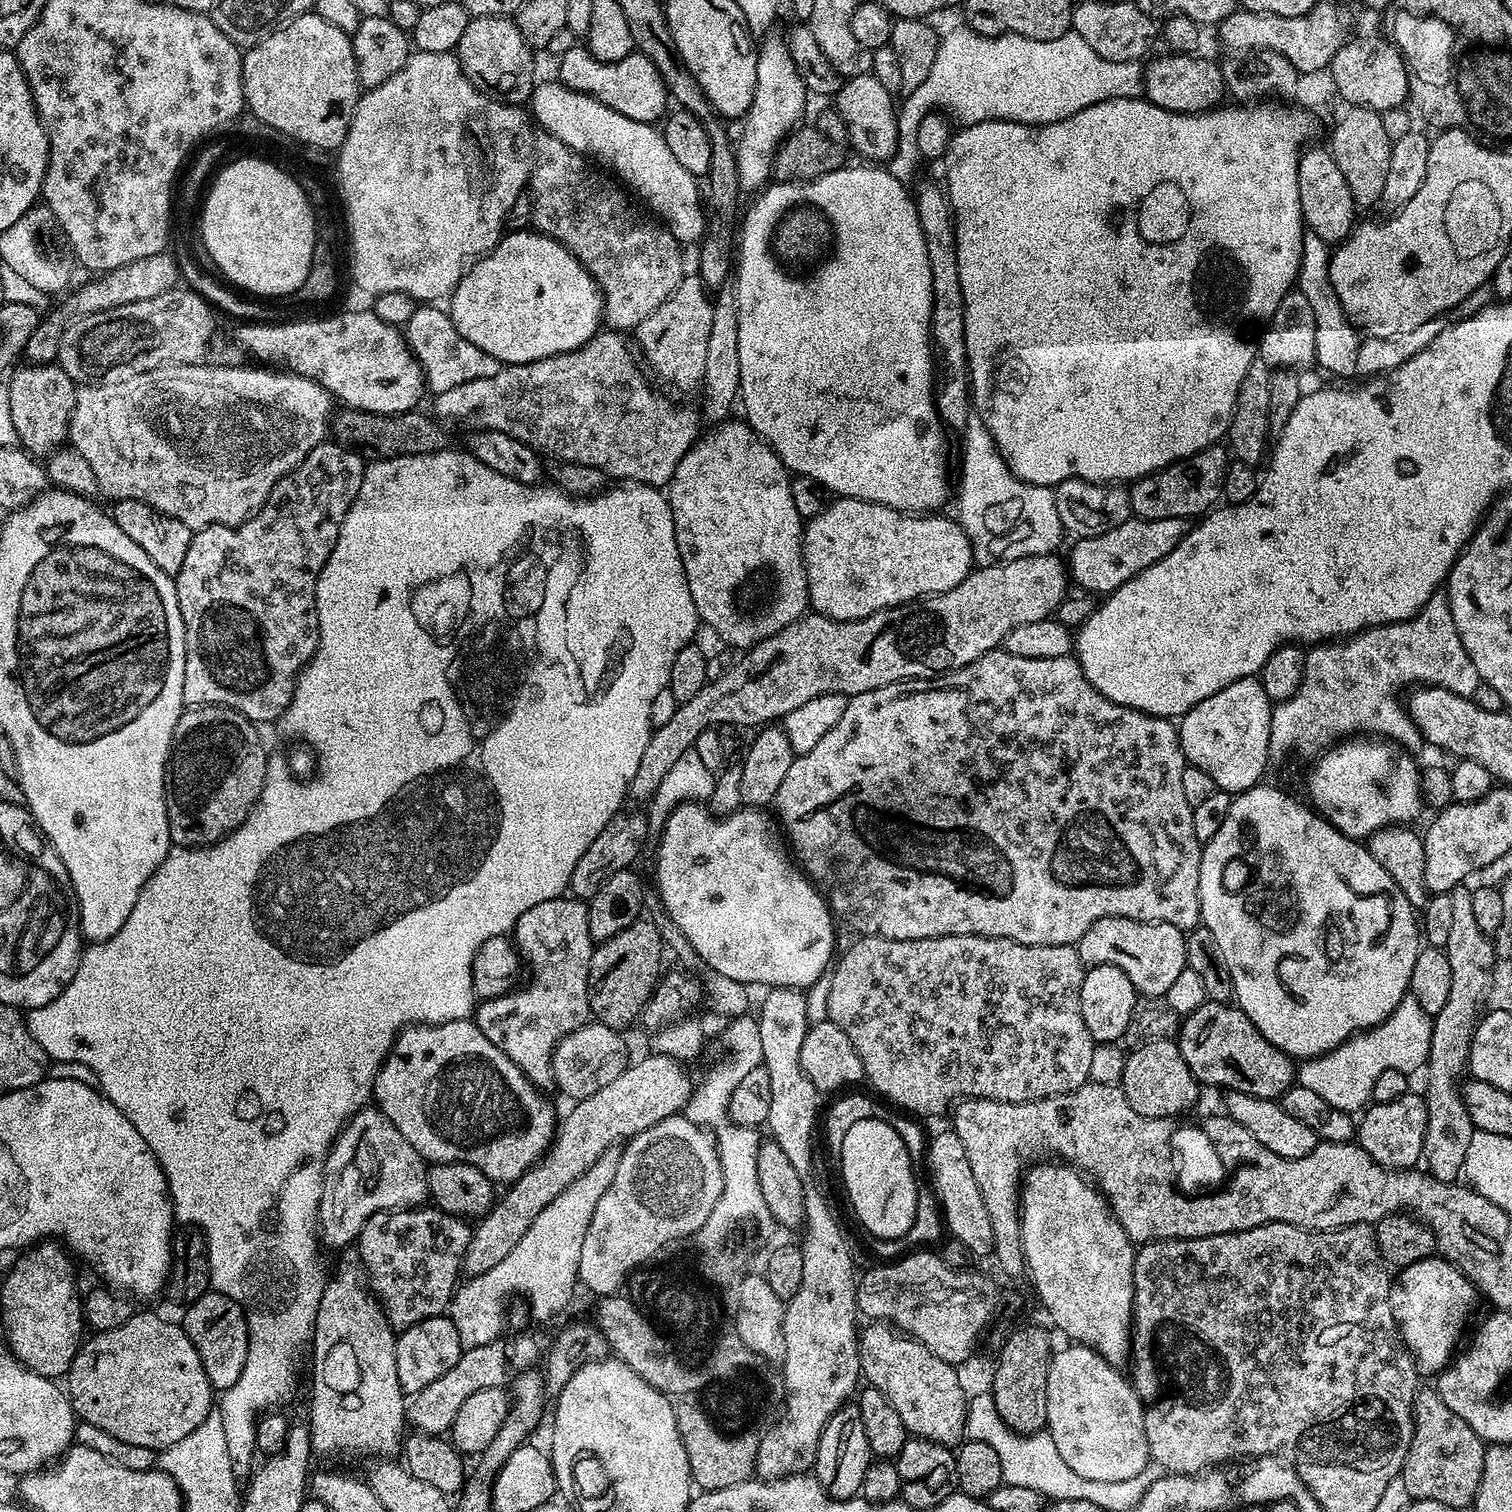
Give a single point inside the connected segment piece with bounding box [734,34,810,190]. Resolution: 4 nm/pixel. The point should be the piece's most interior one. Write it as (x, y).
(780, 97)

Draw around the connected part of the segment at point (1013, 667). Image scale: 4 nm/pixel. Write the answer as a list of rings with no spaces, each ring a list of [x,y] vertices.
[[[993,650],[982,654],[982,658],[970,662],[958,670],[946,672],[932,680],[899,680],[896,684],[882,686],[878,690],[866,690],[857,696],[848,697],[846,710],[842,710],[842,718],[838,718],[838,722],[834,722],[834,726],[830,726],[830,730],[826,730],[826,734],[822,734],[822,738],[818,738],[814,750],[799,753],[793,759],[786,779],[783,780],[782,786],[778,786],[774,809],[776,808],[775,815],[778,817],[779,827],[790,845],[790,852],[795,863],[799,865],[804,875],[816,885],[821,896],[828,901],[833,917],[837,921],[845,920],[854,931],[860,932],[856,934],[861,937],[903,942],[938,938],[939,936],[997,936],[1003,940],[1013,940],[1034,946],[1062,946],[1063,944],[1075,946],[1079,944],[1082,934],[1086,934],[1086,930],[1090,930],[1090,926],[1094,926],[1094,922],[1098,922],[1098,918],[1110,918],[1111,916],[1121,916],[1147,924],[1169,924],[1179,928],[1185,934],[1191,932],[1193,928],[1201,927],[1198,878],[1200,877],[1202,842],[1198,838],[1194,838],[1192,807],[1190,802],[1186,802],[1182,790],[1182,770],[1184,767],[1186,767],[1186,761],[1180,745],[1180,733],[1177,725],[1171,719],[1139,712],[1130,706],[1122,706],[1103,696],[1086,678],[1075,655],[1069,654],[1062,658],[1018,658],[1018,654]]]

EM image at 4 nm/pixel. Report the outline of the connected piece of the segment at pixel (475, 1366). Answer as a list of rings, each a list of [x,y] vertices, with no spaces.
[[[497,1342],[486,1346],[474,1346],[473,1348],[461,1351],[460,1360],[438,1382],[430,1382],[426,1390],[415,1393],[406,1404],[406,1420],[417,1432],[425,1432],[431,1436],[439,1436],[451,1429],[454,1417],[458,1410],[466,1403],[466,1398],[477,1390],[490,1390],[499,1388],[509,1379],[508,1352]]]

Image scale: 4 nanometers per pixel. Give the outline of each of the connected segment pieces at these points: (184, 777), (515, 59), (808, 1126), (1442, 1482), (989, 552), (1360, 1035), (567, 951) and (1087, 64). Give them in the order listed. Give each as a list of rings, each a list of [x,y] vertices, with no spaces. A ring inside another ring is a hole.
[[[206,704],[203,706],[192,706],[180,713],[178,726],[174,726],[172,735],[172,748],[168,752],[168,763],[164,774],[164,801],[168,811],[168,833],[172,835],[172,843],[185,848],[203,848],[209,844],[215,844],[218,840],[223,840],[225,836],[232,835],[233,830],[248,817],[250,810],[260,801],[262,786],[266,782],[268,773],[268,762],[270,752],[264,749],[264,744],[260,741],[257,725],[253,721],[247,720],[241,712],[235,712],[232,708],[219,708],[216,704]]]
[[[473,16],[469,19],[466,31],[462,38],[458,38],[458,46],[455,51],[458,62],[470,78],[470,82],[487,96],[495,96],[498,100],[513,106],[524,106],[531,101],[532,92],[537,86],[536,64],[532,61],[534,49],[528,45],[526,38],[522,38],[522,30],[518,30],[515,19],[507,16]]]
[[[773,988],[758,1013],[762,1034],[763,1068],[770,1074],[770,1114],[766,1125],[771,1139],[782,1146],[794,1170],[808,1174],[812,1168],[812,1131],[817,1131],[815,1083],[802,1070],[802,1042],[810,1027],[805,993],[798,988]]]
[[[1421,1387],[1412,1403],[1412,1441],[1406,1454],[1404,1471],[1406,1490],[1412,1500],[1429,1500],[1454,1506],[1457,1510],[1471,1505],[1478,1494],[1484,1469],[1486,1445],[1483,1440],[1442,1402],[1435,1387]]]
[[[969,415],[968,425],[962,430],[964,436],[964,461],[960,464],[960,516],[958,523],[968,535],[972,547],[972,558],[977,565],[998,564],[1002,560],[1047,556],[1057,551],[1060,539],[1066,536],[1058,518],[1056,493],[1052,488],[1022,482],[1008,469],[1004,455],[996,448],[994,438],[980,421],[979,416]]]
[[[1411,994],[1402,998],[1398,1006],[1382,1023],[1371,1030],[1357,1032],[1355,1036],[1321,1056],[1305,1060],[1298,1068],[1299,1087],[1314,1090],[1321,1098],[1326,1098],[1330,1106],[1338,1106],[1338,1110],[1359,1113],[1372,1099],[1374,1082],[1378,1082],[1378,1074],[1385,1070],[1402,1070],[1415,1073],[1415,1068],[1423,1069],[1428,1063],[1428,1051],[1432,1041],[1433,1017],[1418,1006]]]
[[[571,894],[555,896],[546,902],[538,902],[538,906],[530,906],[530,910],[526,910],[526,914],[522,914],[518,918],[514,929],[514,944],[518,949],[518,955],[525,965],[532,967],[532,981],[523,988],[517,987],[515,991],[507,996],[499,996],[493,1000],[480,1000],[478,1007],[474,1012],[474,1023],[478,1026],[478,1030],[482,1030],[482,1034],[486,1034],[486,1038],[490,1038],[490,1042],[494,1042],[494,1046],[498,1046],[498,1050],[502,1050],[512,1059],[522,1071],[528,1076],[528,1081],[535,1084],[541,1090],[551,1089],[554,1084],[554,1070],[552,1069],[552,1055],[558,1046],[558,1042],[562,1042],[562,1038],[566,1038],[566,1034],[570,1034],[574,1030],[578,1030],[582,1025],[589,1023],[590,1020],[590,981],[588,979],[588,971],[590,970],[590,962],[592,961],[592,949],[594,941],[590,934],[590,922],[588,921],[588,906],[583,899],[577,898]]]
[[[959,26],[952,33],[939,37],[937,53],[934,57],[934,64],[930,66],[930,74],[918,86],[918,90],[907,93],[904,108],[908,112],[920,112],[924,114],[929,111],[931,104],[937,104],[953,121],[960,120],[961,125],[977,124],[978,122],[986,122],[987,120],[1009,120],[1015,124],[1031,124],[1033,126],[1043,126],[1053,124],[1059,120],[1070,118],[1074,114],[1078,114],[1078,110],[1086,110],[1086,106],[1094,106],[1103,100],[1113,100],[1114,98],[1130,98],[1131,96],[1139,97],[1144,90],[1144,70],[1143,67],[1135,60],[1127,60],[1126,62],[1114,62],[1110,58],[1102,58],[1102,54],[1094,54],[1094,50],[1090,50],[1090,46],[1086,42],[1082,42],[1082,38],[1078,33],[1069,30],[1066,34],[1062,34],[1062,38],[1050,38],[1049,40],[1031,40],[1025,36],[983,36],[974,31],[973,28],[967,26]]]

